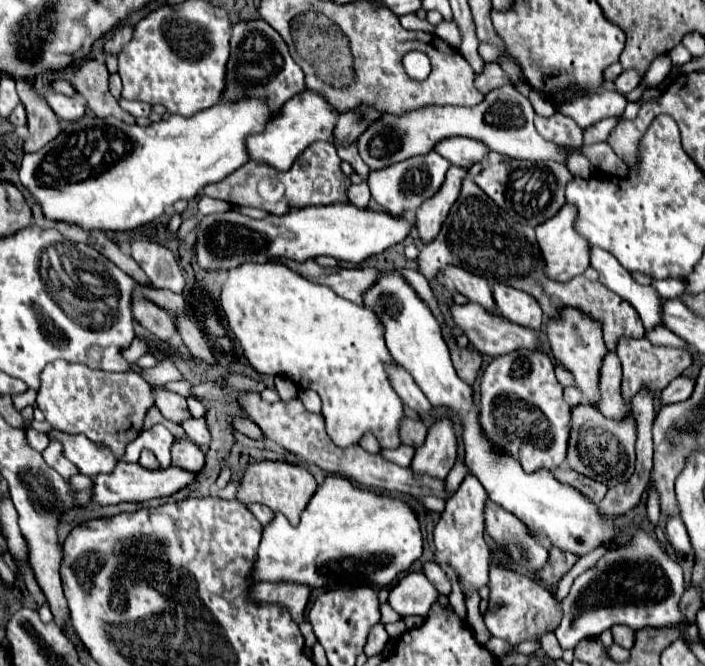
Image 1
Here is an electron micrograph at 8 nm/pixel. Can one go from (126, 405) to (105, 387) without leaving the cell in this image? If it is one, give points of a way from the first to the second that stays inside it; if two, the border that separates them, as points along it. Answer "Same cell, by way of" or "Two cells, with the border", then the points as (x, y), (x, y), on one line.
Same cell, by way of (127, 407), (109, 412)

